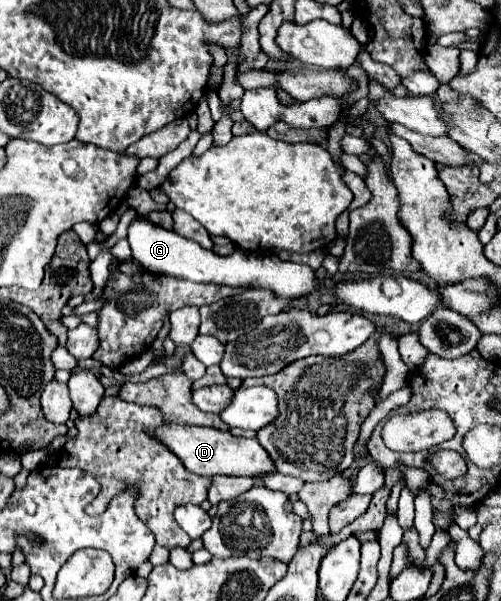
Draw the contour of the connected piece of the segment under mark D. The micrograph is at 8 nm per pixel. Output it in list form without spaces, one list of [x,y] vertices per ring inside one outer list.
[[[167,424],[153,432],[169,450],[173,450],[183,466],[199,476],[215,476],[215,474],[227,474],[227,476],[249,476],[257,478],[259,474],[271,474],[275,470],[275,462],[271,462],[271,456],[267,456],[267,450],[259,444],[257,438],[241,438],[233,436],[219,428],[201,428],[201,426],[175,426]]]

